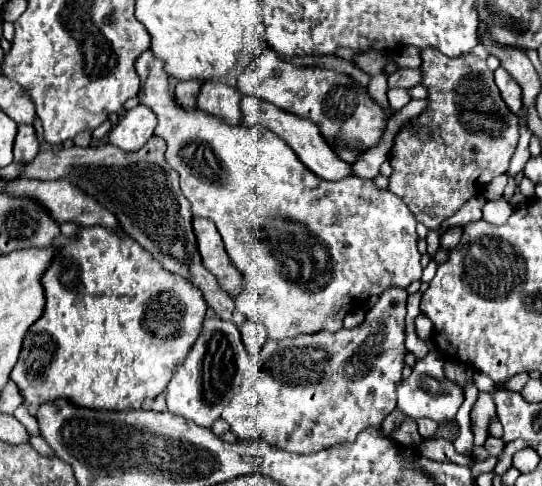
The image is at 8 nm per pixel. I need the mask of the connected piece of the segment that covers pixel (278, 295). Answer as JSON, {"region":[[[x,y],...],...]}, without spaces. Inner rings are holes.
{"region":[[[146,50],[136,60],[136,70],[142,80],[138,94],[140,104],[150,106],[158,116],[154,134],[166,140],[166,158],[170,166],[180,174],[180,188],[192,204],[192,214],[206,216],[216,224],[224,240],[226,254],[242,274],[242,290],[234,296],[236,310],[242,312],[248,320],[264,324],[270,340],[296,338],[298,334],[316,334],[322,330],[338,332],[342,328],[344,316],[354,306],[362,304],[368,296],[378,296],[390,286],[408,288],[410,282],[422,276],[420,252],[416,248],[416,220],[396,194],[390,190],[380,190],[372,180],[358,176],[348,176],[338,182],[322,180],[312,170],[308,170],[284,144],[284,140],[280,140],[270,130],[244,124],[232,126],[196,106],[180,106],[170,92],[170,76],[164,72],[164,64],[152,54],[152,50]],[[288,224],[296,224],[310,236],[322,240],[332,262],[322,262],[324,266],[318,272],[310,266],[316,262],[304,264],[304,258],[298,258],[298,250],[292,250]]]}

